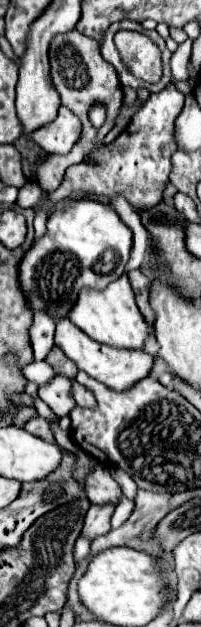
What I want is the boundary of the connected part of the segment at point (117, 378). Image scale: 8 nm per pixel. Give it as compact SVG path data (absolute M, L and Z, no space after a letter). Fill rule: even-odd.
M69 318L57 320L55 344L77 364L79 370L87 372L89 376L93 376L95 380L103 382L105 386L109 386L111 390L117 390L117 392L125 392L139 380L147 378L153 368L153 360L155 360L153 356L149 356L143 350L119 350L119 348L99 344L99 342L91 340L83 330L79 330Z

